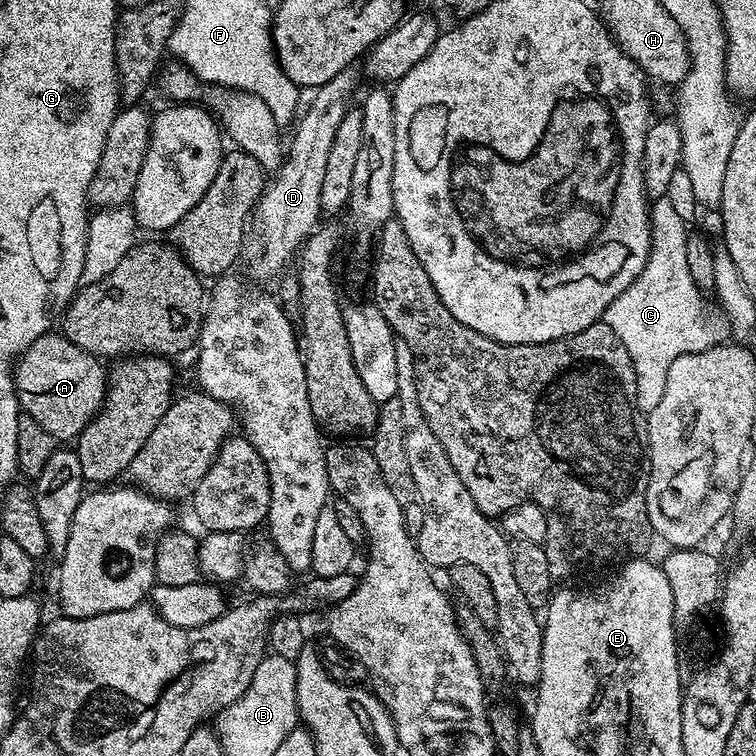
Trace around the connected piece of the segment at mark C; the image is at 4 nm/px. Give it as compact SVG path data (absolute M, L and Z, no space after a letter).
M656 198L650 204L652 221L652 245L646 258L646 266L638 278L604 312L603 323L614 330L614 334L626 346L626 354L630 354L634 374L637 375L637 406L644 413L650 413L662 400L662 392L666 387L666 374L670 364L676 358L691 352L704 351L712 345L721 345L726 340L726 324L723 319L704 320L704 300L702 289L690 278L690 265L686 263L686 242L690 229L684 225L680 212L671 204L671 199Z

